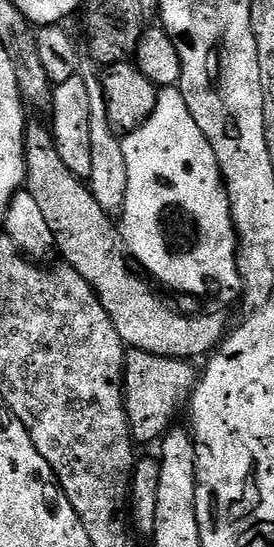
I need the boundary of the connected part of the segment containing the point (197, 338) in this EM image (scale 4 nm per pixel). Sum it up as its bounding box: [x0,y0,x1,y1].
[25,123,229,362]

